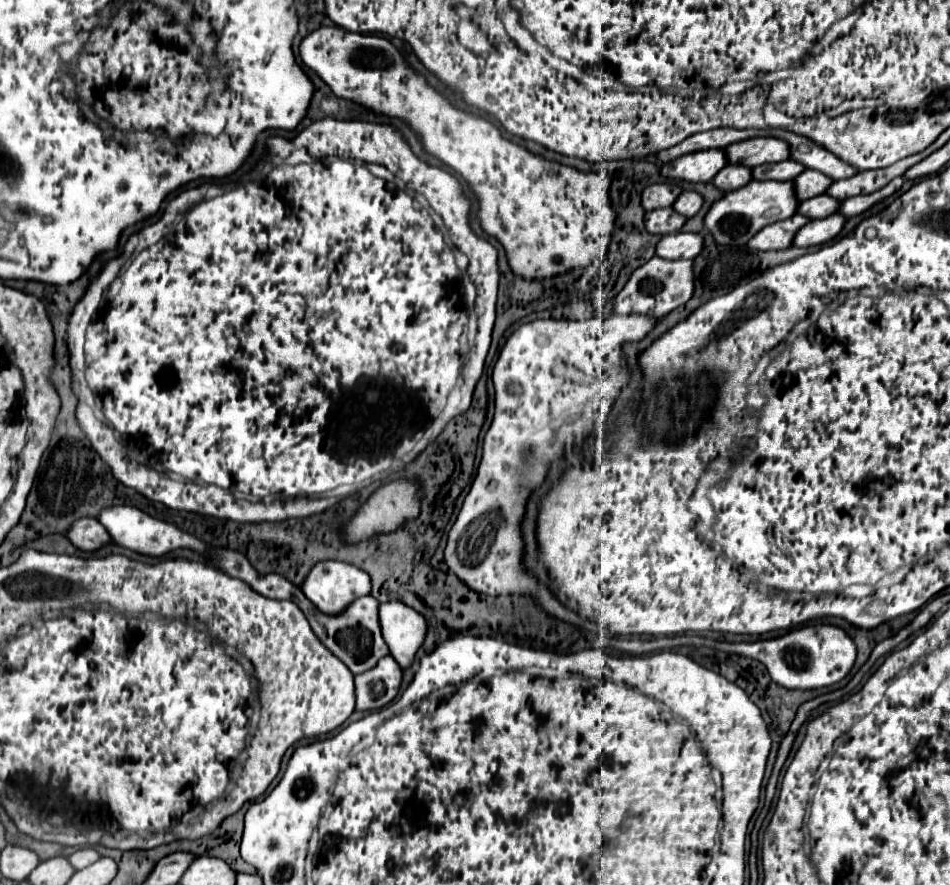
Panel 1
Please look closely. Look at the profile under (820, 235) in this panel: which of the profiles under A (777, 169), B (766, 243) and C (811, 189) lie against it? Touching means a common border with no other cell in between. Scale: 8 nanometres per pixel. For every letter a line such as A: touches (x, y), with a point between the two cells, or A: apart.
A: apart
B: touches (796, 232)
C: apart

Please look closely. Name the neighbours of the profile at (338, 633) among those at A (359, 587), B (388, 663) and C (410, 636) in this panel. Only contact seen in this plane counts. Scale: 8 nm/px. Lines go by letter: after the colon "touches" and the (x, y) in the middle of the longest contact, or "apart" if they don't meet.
A: touches (345, 606)
B: touches (373, 666)
C: touches (381, 630)

